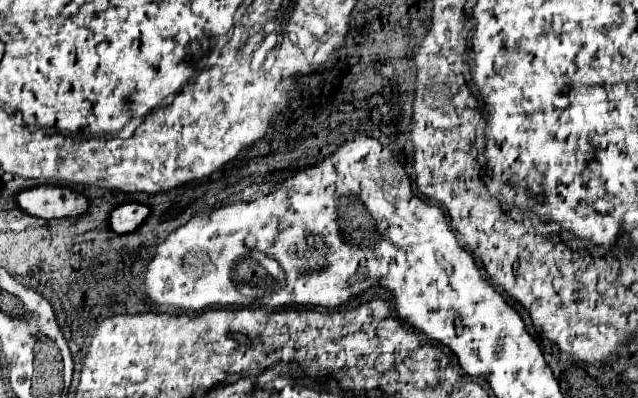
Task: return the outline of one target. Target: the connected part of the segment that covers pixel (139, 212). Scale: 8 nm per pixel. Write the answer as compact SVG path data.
M126 203L112 211L110 227L116 233L138 231L138 227L142 225L142 219L146 219L146 215L150 215L150 207L140 205L140 203Z

